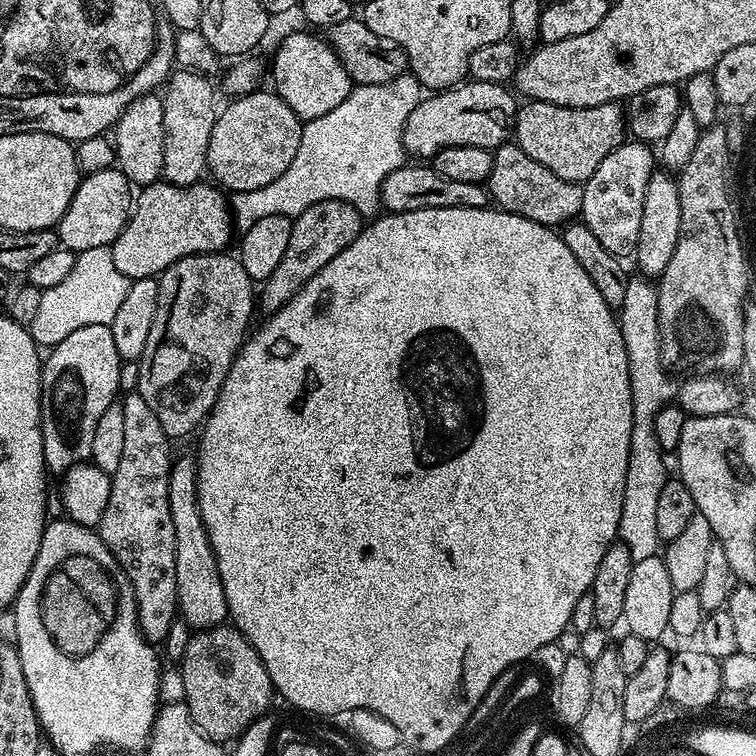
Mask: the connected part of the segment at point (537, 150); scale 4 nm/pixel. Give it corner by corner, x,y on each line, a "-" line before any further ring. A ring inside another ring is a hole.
528,100
516,110
514,142
534,162
542,162
546,170
554,170
558,178
583,185
598,170
598,162
606,158
626,140
626,108
623,103
603,104
589,108
554,106
550,102

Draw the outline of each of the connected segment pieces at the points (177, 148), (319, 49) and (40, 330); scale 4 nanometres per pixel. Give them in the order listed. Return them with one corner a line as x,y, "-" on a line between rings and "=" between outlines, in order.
183,70
173,71
162,88
164,109
162,110
162,126
164,127
164,175
163,179
174,186
190,186
199,184
205,179
208,166
208,147
210,146
210,130
214,130
214,122
218,115
216,92
212,89
213,81
197,72
=
311,31
308,32
292,32
280,45
276,48
276,53
272,56
272,64
270,60
270,80
274,85
275,91
286,102
286,106
290,106
290,110
294,110
294,114
301,122
307,122
314,118
322,118
322,114
330,114
330,110
334,110
334,106
340,105
353,90
352,79
348,77
348,71
342,66
342,62
336,56
335,50
329,45
327,39
320,40
=
111,247
95,248
85,252
76,253
74,267
70,269
69,276
58,282
58,286
50,286
42,291
42,299
38,305
34,322
30,325
30,331
34,342
44,350
51,350
62,338
67,338
69,334
74,334
74,330
82,330
82,326
94,326
95,324
111,325
118,305
121,304
122,298
126,298
126,290
130,281
125,276
118,274
114,266

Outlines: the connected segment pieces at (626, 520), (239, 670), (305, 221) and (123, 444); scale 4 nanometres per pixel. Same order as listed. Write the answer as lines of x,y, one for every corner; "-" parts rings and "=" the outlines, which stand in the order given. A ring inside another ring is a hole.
648,278
629,279
626,286
626,298
618,309
618,319
622,330
623,344
626,346
627,372
630,374
631,390
631,440
630,458
627,462
626,483
623,486
622,511
619,518
619,541
630,550
633,563
650,558
659,553
662,541
655,525
655,507
658,506
659,491
668,479
664,468
664,454
658,446
654,435
654,418
658,411
671,403
677,394
679,383
677,379
660,363
660,335
658,334
658,298
653,281
=
234,626
206,628
191,637
184,651
184,659
178,664
178,678
184,684
183,703
188,705
192,720
209,738
217,742
235,741
252,723
269,711
274,700
274,689
262,658
254,646
=
341,200
314,202
314,206
302,210
302,214
298,214
292,221
290,242
286,246
282,262
278,262
274,274
263,281
261,288
264,289
261,292
259,289
259,311
261,308
264,314
271,314
286,306
286,302
290,302
290,298
294,298
294,294
298,294
298,290
302,290
302,286
306,286
306,282
310,282
310,278
314,278
314,274
318,274
318,270
322,270
322,266
330,262
330,258
342,254
342,250
346,250
346,246
350,246
350,242
358,238
365,223
365,217
360,215
355,206
=
137,390
127,393
123,397
124,405
120,408
120,457
116,460
116,469
111,469
112,485
110,486
110,502
106,502
106,514
102,514
102,522
98,529
102,542
114,554
114,558
122,566
122,570
130,578
130,582
136,591
136,607
140,609
140,632
144,635
145,640
149,642
162,642
168,637
170,626
177,621
178,609
176,607
176,579
174,578
174,521
170,519
170,474
172,473
172,462
174,451
172,452
173,441
162,430
162,422
158,422
158,414
150,410
146,403
146,398

